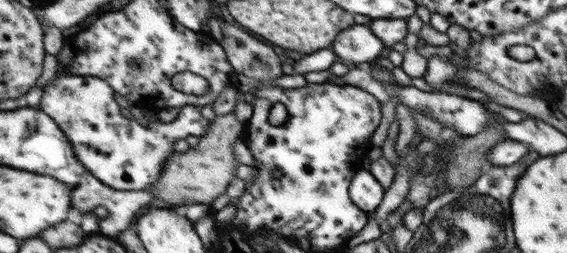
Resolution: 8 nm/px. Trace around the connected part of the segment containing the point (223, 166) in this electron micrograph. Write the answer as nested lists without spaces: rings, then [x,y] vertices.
[[[230,111],[230,115],[218,115],[211,121],[211,127],[199,139],[198,145],[190,147],[186,153],[172,153],[164,163],[164,171],[160,178],[148,189],[154,199],[165,204],[178,205],[178,203],[208,203],[222,193],[226,193],[228,184],[236,176],[238,161],[232,154],[233,144],[240,139],[242,125]]]

